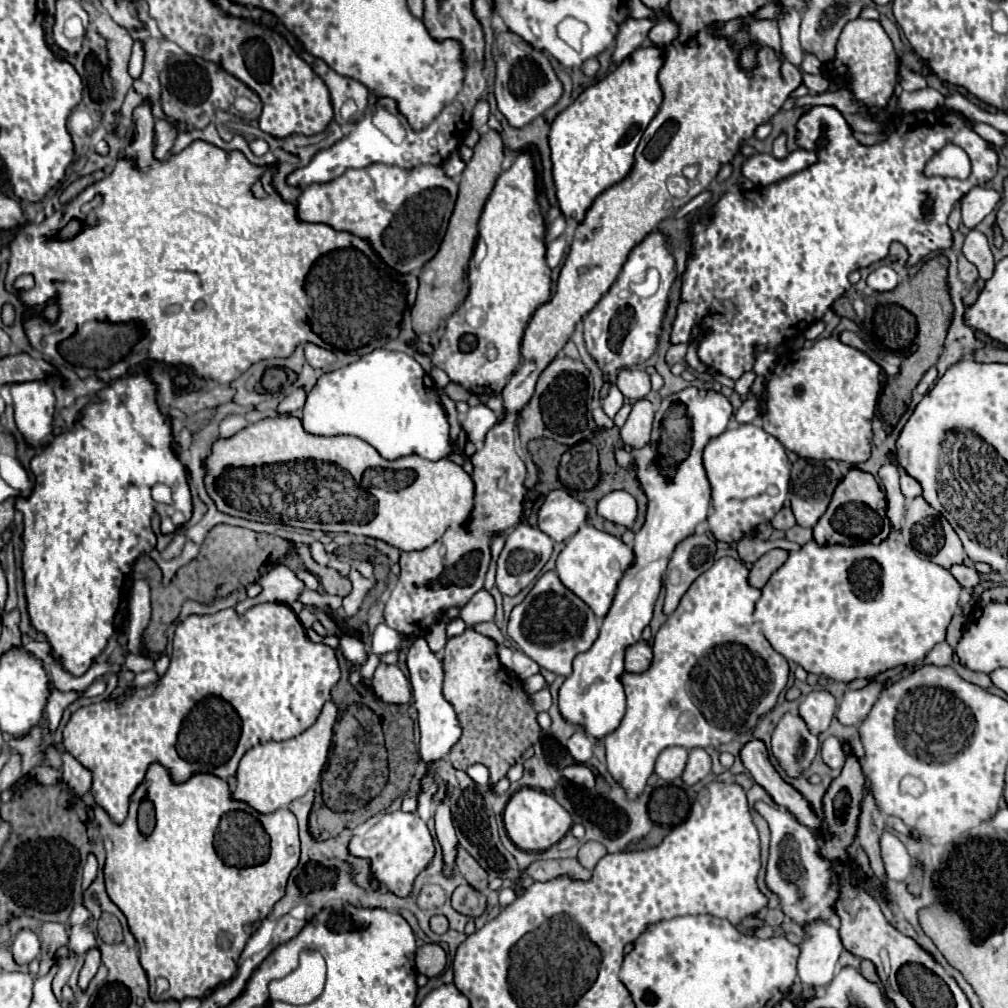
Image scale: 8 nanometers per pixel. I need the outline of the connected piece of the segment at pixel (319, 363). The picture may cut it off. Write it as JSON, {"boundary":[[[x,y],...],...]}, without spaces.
{"boundary":[[[305,344],[305,358],[313,368],[319,368],[319,370],[337,360],[333,350],[325,350],[325,348],[315,346],[315,344]]]}

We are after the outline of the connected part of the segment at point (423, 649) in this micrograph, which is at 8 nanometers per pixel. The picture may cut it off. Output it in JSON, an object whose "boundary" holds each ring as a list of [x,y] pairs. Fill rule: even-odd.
{"boundary":[[[417,638],[413,642],[413,646],[409,648],[407,666],[409,666],[409,680],[413,686],[413,706],[419,712],[419,718],[417,718],[419,730],[421,730],[419,756],[421,756],[423,764],[433,764],[433,762],[441,760],[445,754],[449,754],[451,748],[457,744],[457,740],[461,736],[461,726],[459,726],[459,720],[457,720],[453,706],[443,698],[444,672],[442,662],[431,652],[425,638]]]}

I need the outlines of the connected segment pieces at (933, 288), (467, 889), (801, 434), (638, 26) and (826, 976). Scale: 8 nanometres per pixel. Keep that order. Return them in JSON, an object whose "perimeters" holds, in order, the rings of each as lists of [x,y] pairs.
{"perimeters":[[[[943,254],[935,256],[933,260],[925,262],[921,266],[921,270],[901,282],[895,290],[891,292],[879,292],[875,294],[877,302],[879,304],[899,304],[903,308],[907,308],[909,312],[913,312],[917,316],[917,352],[911,354],[909,358],[903,360],[903,366],[901,366],[901,372],[897,378],[891,378],[889,384],[885,386],[885,394],[881,396],[879,400],[879,412],[881,412],[881,418],[887,422],[887,426],[895,426],[897,420],[903,416],[903,412],[907,410],[909,406],[909,400],[911,400],[911,392],[915,390],[915,386],[919,384],[921,376],[937,362],[937,358],[941,356],[941,350],[943,350],[943,344],[945,344],[945,336],[947,336],[947,330],[951,326],[951,320],[953,320],[953,302],[951,302],[951,296],[949,296],[949,284],[947,284],[947,258]]],[[[461,884],[453,896],[451,896],[451,904],[457,912],[469,916],[469,918],[477,918],[485,912],[487,906],[487,898],[483,892],[473,890],[469,884]]],[[[837,336],[815,340],[809,346],[785,358],[783,356],[779,358],[767,382],[761,426],[769,434],[773,434],[787,450],[795,452],[801,458],[843,460],[857,466],[869,460],[871,456],[871,438],[873,438],[871,418],[881,390],[879,374],[881,368],[871,358],[867,358],[863,352],[851,346],[845,346]]],[[[627,18],[625,24],[619,28],[619,34],[617,34],[615,50],[613,50],[613,56],[611,56],[613,64],[621,64],[635,48],[639,48],[643,44],[643,40],[647,38],[653,24],[655,24],[653,20]]],[[[825,920],[803,924],[805,938],[799,944],[801,954],[797,962],[797,974],[803,984],[811,988],[827,986],[835,976],[835,964],[843,950],[837,928]]]]}

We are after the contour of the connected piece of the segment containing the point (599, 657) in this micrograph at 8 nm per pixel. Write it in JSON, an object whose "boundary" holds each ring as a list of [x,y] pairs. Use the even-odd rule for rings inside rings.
{"boundary":[[[693,386],[677,392],[677,394],[671,394],[661,410],[657,412],[657,426],[655,426],[655,434],[653,434],[653,442],[647,444],[645,448],[641,450],[631,450],[631,452],[623,452],[623,450],[617,450],[615,456],[617,456],[617,462],[621,466],[631,466],[631,458],[637,462],[639,470],[637,470],[637,480],[641,482],[641,488],[647,496],[647,516],[645,516],[645,524],[641,526],[641,530],[635,534],[635,542],[633,542],[633,564],[625,570],[623,578],[619,580],[617,584],[617,592],[615,592],[615,598],[613,598],[613,604],[607,612],[607,616],[603,618],[601,622],[601,628],[599,628],[599,638],[593,642],[593,646],[579,654],[573,662],[573,674],[563,682],[561,690],[559,690],[559,710],[563,714],[565,720],[573,722],[573,724],[579,724],[587,734],[595,736],[595,738],[603,738],[605,734],[613,732],[623,714],[625,714],[625,692],[623,692],[623,686],[619,682],[619,676],[623,674],[623,654],[625,654],[625,648],[635,644],[637,640],[641,640],[641,632],[643,628],[651,622],[651,616],[653,616],[653,606],[655,606],[655,600],[661,592],[661,582],[663,582],[663,574],[665,574],[665,568],[667,568],[667,562],[675,550],[675,546],[689,538],[691,534],[695,534],[695,526],[699,522],[703,522],[707,518],[707,510],[709,510],[709,502],[711,502],[711,488],[709,488],[709,480],[707,480],[707,474],[705,474],[705,468],[703,468],[703,462],[701,462],[701,454],[703,454],[703,448],[705,444],[719,436],[725,428],[727,428],[727,422],[729,422],[729,416],[731,416],[733,408],[729,404],[729,400],[721,394],[721,392],[715,392],[715,390],[707,390],[707,394],[703,394],[701,398],[701,392]],[[669,404],[683,404],[685,406],[685,414],[691,422],[691,448],[689,448],[689,454],[685,460],[677,462],[675,466],[667,466],[663,464],[663,456],[659,452],[659,440],[657,440],[657,428],[659,428],[659,422],[665,418],[665,410]]]}

